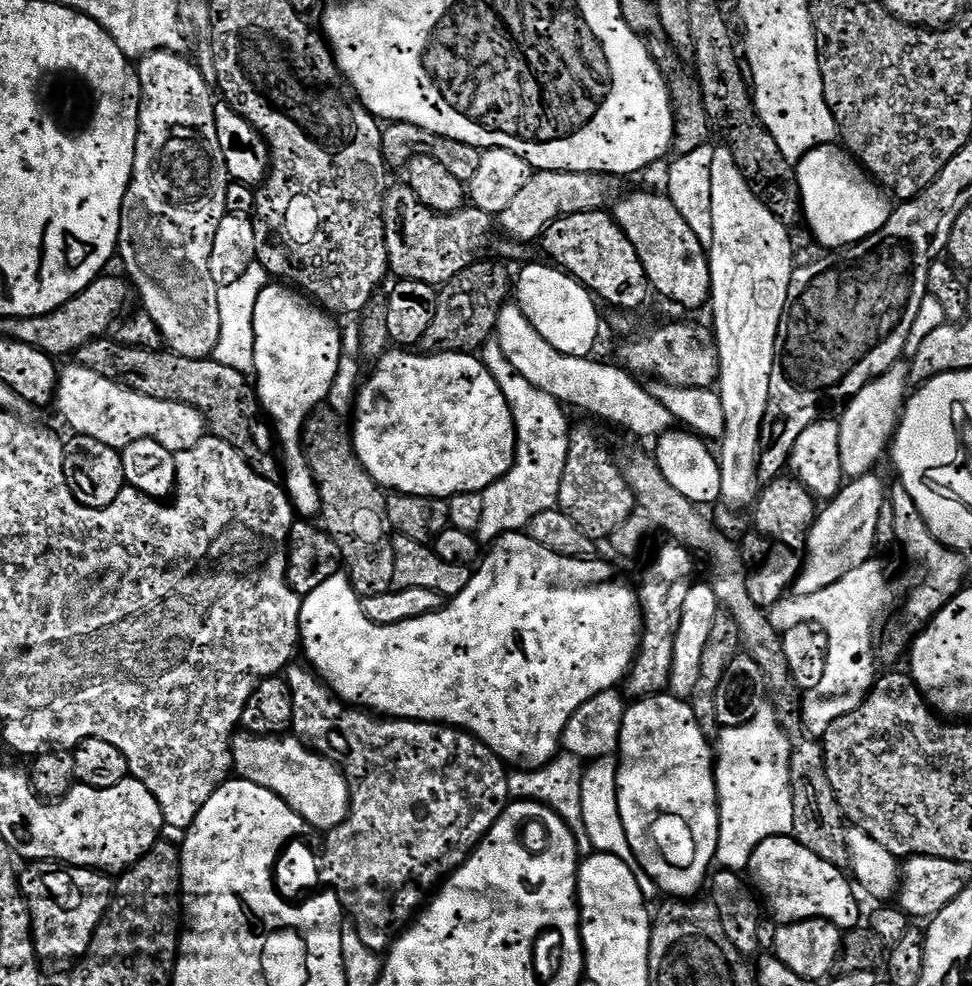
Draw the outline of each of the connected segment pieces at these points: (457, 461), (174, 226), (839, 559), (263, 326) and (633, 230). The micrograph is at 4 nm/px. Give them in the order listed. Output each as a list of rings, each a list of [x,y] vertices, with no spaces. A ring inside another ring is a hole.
[[[389,350],[375,361],[372,373],[359,385],[354,405],[356,425],[351,425],[352,444],[356,447],[356,457],[362,462],[364,469],[374,478],[374,482],[389,493],[410,494],[411,496],[438,496],[447,498],[466,494],[467,492],[484,493],[494,482],[502,479],[514,466],[516,457],[516,427],[510,406],[506,402],[506,394],[498,390],[498,382],[486,370],[483,359],[479,355],[466,352],[434,352],[421,354],[416,350]]]
[[[152,52],[149,56],[141,56],[138,61],[140,74],[140,125],[138,126],[138,142],[134,150],[134,170],[132,181],[126,190],[126,198],[122,202],[122,222],[120,223],[120,246],[118,260],[124,263],[123,271],[130,281],[135,295],[140,296],[142,310],[150,318],[154,318],[154,326],[158,326],[161,341],[171,351],[177,352],[182,358],[211,357],[214,346],[218,344],[218,294],[220,287],[210,278],[210,250],[214,250],[214,234],[218,234],[218,222],[226,215],[226,190],[230,183],[230,177],[226,170],[226,162],[222,158],[222,146],[218,146],[218,130],[214,126],[214,114],[217,101],[214,96],[213,85],[201,74],[200,69],[187,55],[178,52]]]
[[[869,474],[853,479],[851,484],[852,500],[837,498],[827,501],[819,509],[817,518],[812,523],[812,528],[808,532],[808,539],[806,541],[808,557],[806,555],[803,557],[802,571],[798,577],[799,587],[806,594],[815,594],[818,590],[826,590],[826,586],[838,582],[838,578],[842,578],[842,574],[846,574],[858,563],[856,544],[864,544],[867,540],[872,540],[876,536],[876,519],[880,516],[880,480],[876,477],[876,474]]]
[[[269,282],[262,290],[262,294],[258,294],[258,302],[254,306],[254,387],[256,396],[260,399],[260,407],[264,409],[269,421],[274,425],[274,435],[278,441],[279,451],[282,453],[282,472],[288,476],[288,484],[286,483],[286,491],[289,500],[292,501],[292,507],[301,517],[316,518],[320,516],[320,495],[318,494],[318,486],[314,482],[314,474],[310,470],[308,460],[304,457],[304,424],[308,421],[311,412],[315,412],[327,401],[328,397],[333,395],[336,386],[336,375],[340,369],[340,361],[345,355],[344,341],[342,339],[342,328],[338,323],[335,324],[333,317],[325,312],[323,308],[317,306],[311,299],[305,298],[295,287],[289,286],[284,282]]]
[[[632,192],[619,200],[620,197],[615,201],[610,215],[616,221],[616,225],[624,231],[626,238],[630,238],[630,246],[638,250],[638,259],[642,262],[642,270],[646,270],[649,289],[655,295],[657,292],[658,295],[665,296],[666,299],[673,300],[684,308],[700,308],[703,304],[705,307],[712,294],[708,254],[671,198],[667,194],[659,196],[656,192]]]

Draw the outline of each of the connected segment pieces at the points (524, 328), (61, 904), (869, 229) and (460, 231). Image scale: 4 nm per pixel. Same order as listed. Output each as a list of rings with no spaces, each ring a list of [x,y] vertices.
[[[509,302],[501,308],[494,340],[499,344],[502,354],[506,354],[510,366],[514,366],[514,370],[518,370],[518,374],[522,374],[522,378],[526,378],[530,386],[546,390],[546,394],[569,409],[581,408],[582,411],[589,412],[608,424],[617,424],[636,436],[659,438],[664,433],[673,431],[674,421],[670,410],[666,410],[662,402],[651,396],[647,387],[636,381],[639,379],[633,373],[615,363],[603,364],[597,358],[567,356],[554,350],[554,346],[550,346],[550,342],[546,342],[546,338],[542,338],[542,334],[534,330],[526,314],[522,314],[519,304]]]
[[[37,860],[29,863],[25,872],[19,873],[20,896],[28,899],[26,910],[32,916],[32,937],[36,943],[36,955],[45,965],[64,964],[67,960],[79,961],[86,954],[94,938],[94,930],[108,912],[114,895],[112,884],[105,873],[95,868],[74,868],[71,864],[62,864],[54,860]]]
[[[839,143],[823,144],[807,152],[795,165],[796,182],[800,191],[802,220],[812,231],[812,236],[824,250],[843,250],[850,244],[857,244],[870,234],[880,232],[890,218],[894,204],[867,171]]]
[[[407,186],[389,187],[384,193],[384,245],[388,251],[388,267],[393,277],[402,280],[426,282],[433,286],[448,284],[455,276],[462,274],[466,266],[476,263],[483,253],[480,251],[492,240],[492,228],[494,232],[494,216],[486,210],[465,206],[457,212],[435,212],[422,206],[414,190]]]

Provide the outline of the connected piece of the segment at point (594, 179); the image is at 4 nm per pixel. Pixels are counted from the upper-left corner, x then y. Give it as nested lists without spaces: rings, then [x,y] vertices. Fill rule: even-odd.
[[[533,171],[532,176],[522,186],[522,191],[510,201],[510,206],[506,210],[498,213],[498,228],[505,237],[519,240],[521,242],[539,241],[543,237],[544,231],[558,218],[569,216],[570,214],[582,214],[583,212],[599,212],[607,209],[613,203],[612,196],[613,177],[599,172],[537,172]]]

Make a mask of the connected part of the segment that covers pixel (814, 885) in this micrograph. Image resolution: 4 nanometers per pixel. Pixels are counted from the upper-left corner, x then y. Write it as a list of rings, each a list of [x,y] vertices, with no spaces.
[[[775,836],[760,843],[746,870],[767,911],[769,908],[779,923],[822,919],[843,931],[852,931],[861,925],[862,912],[854,894],[855,887],[844,876],[845,871],[822,860],[792,836]]]

